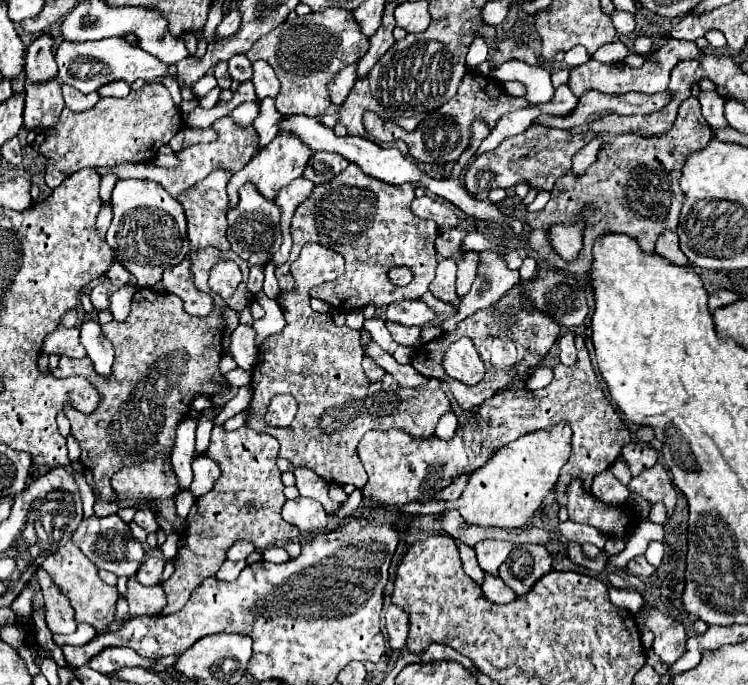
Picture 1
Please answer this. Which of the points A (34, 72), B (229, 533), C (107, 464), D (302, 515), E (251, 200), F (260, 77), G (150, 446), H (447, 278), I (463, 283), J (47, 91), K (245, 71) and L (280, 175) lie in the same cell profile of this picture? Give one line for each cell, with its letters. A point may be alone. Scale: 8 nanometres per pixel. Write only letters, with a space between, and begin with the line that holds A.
A
B
C G
D
E
F
H
I
J
K
L

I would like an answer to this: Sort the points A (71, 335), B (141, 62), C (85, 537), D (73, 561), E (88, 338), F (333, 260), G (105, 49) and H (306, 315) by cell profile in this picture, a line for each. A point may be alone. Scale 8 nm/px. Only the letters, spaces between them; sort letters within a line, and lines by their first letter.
A
B G
C
D
E
F H

